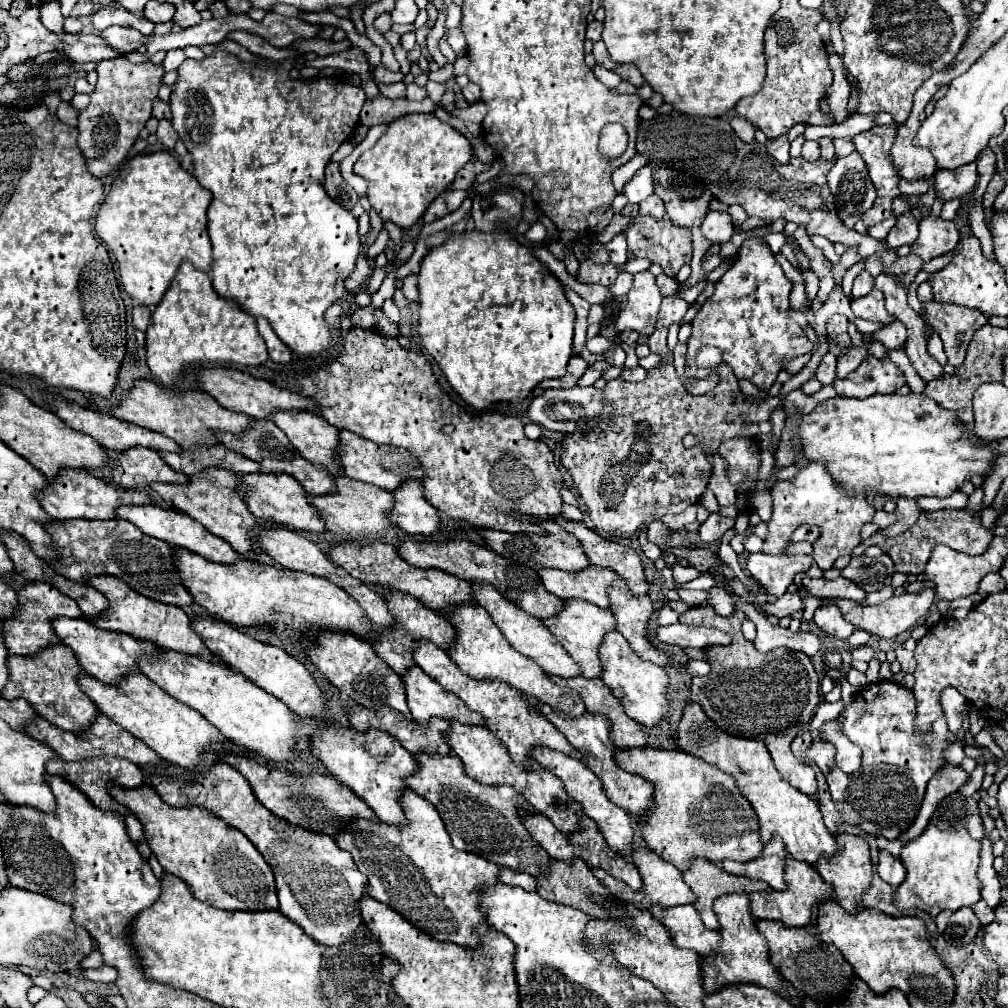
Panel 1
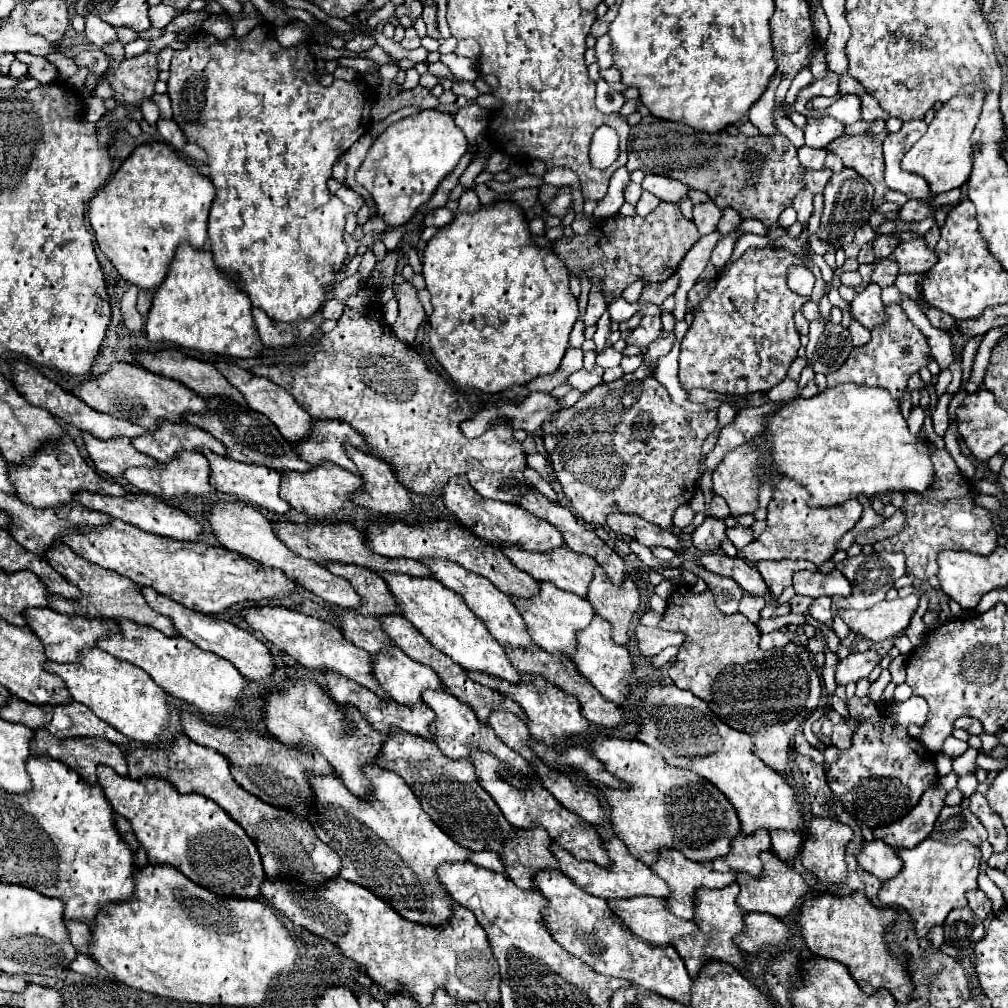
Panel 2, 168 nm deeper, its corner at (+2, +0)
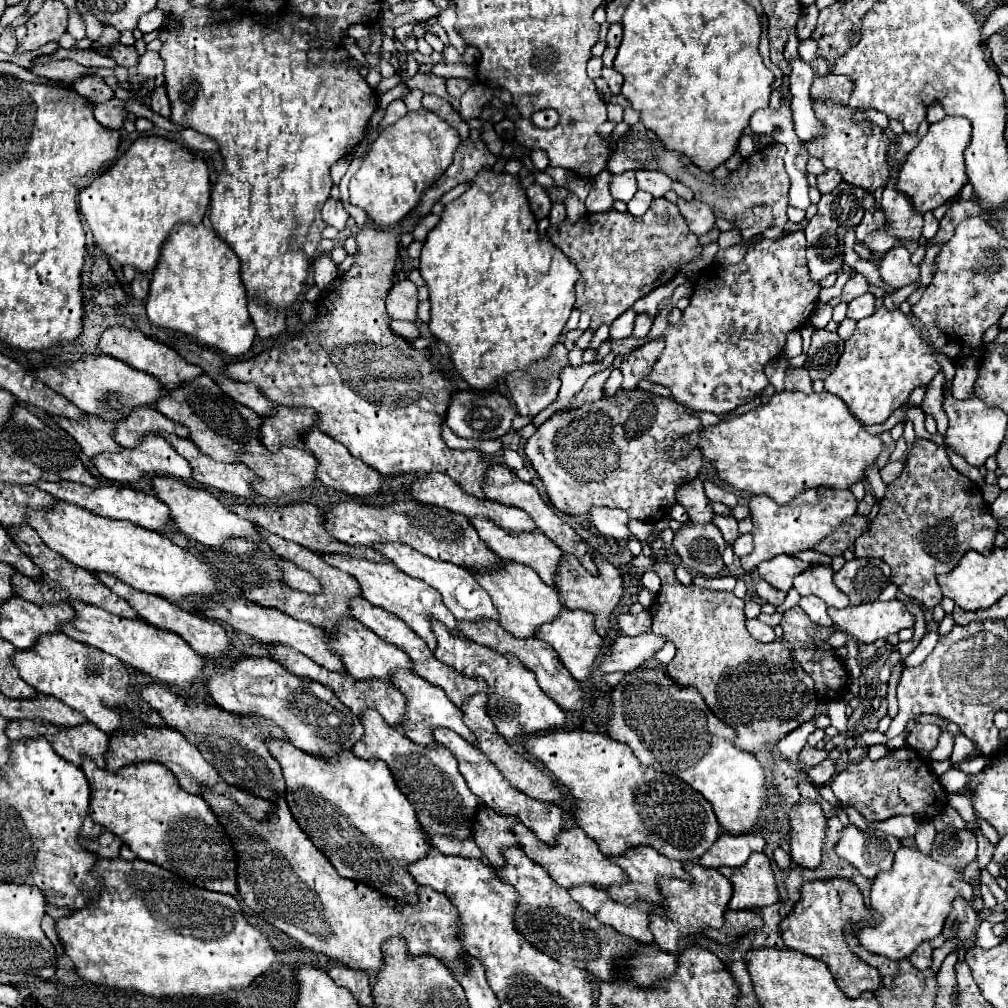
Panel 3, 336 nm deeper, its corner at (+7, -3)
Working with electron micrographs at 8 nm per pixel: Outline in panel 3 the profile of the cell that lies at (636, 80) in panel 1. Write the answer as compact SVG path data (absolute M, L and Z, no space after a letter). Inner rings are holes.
M602 68L602 78L606 80L608 88L610 88L614 94L620 92L620 88L622 88L622 76L620 76L614 68Z

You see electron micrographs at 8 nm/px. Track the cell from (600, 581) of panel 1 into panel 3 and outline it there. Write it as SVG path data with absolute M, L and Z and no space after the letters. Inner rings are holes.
M476 518L476 520L470 520L470 522L476 528L478 536L488 544L488 548L492 548L502 560L512 560L512 562L524 564L524 566L532 568L548 586L556 586L554 578L556 578L560 562L562 562L562 550L556 548L556 544L552 540L548 540L540 530L538 532L530 532L530 534L512 536L512 532L500 532L500 528L496 528L496 524L492 524L490 520Z

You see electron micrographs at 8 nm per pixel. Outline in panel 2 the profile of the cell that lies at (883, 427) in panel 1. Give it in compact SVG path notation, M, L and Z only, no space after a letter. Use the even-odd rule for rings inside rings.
M837 385L817 393L811 399L793 399L781 405L765 425L765 437L769 441L773 471L781 477L789 477L809 491L815 505L839 505L859 495L889 499L893 491L923 493L933 481L933 463L929 443L919 441L907 429L905 417L897 409L897 401L889 397L885 389L861 387L861 385Z

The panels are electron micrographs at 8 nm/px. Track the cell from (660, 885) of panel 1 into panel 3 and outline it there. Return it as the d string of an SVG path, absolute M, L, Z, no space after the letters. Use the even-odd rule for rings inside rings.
M516 824L516 838L522 844L524 854L538 862L542 868L548 870L548 874L552 876L552 880L556 880L556 884L560 884L562 888L570 890L576 886L602 886L602 888L610 888L610 886L620 886L624 882L628 882L628 874L614 864L612 858L604 856L598 848L598 844L586 836L586 832L582 828L570 828L560 832L560 836L556 836L556 844L548 846L542 840L536 838L536 834L532 830L528 830L524 824Z

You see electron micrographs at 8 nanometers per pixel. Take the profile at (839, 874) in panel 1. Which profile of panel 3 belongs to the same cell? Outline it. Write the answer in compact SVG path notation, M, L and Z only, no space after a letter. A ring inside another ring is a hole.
M802 800L790 810L790 822L794 832L790 840L792 860L802 868L816 870L822 864L822 850L828 832L824 810L812 800Z

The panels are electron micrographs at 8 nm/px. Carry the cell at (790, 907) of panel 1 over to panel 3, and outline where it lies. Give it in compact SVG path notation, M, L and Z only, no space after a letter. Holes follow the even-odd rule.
M756 852L742 868L718 868L734 886L730 910L754 910L780 902L778 884L774 880L770 858Z

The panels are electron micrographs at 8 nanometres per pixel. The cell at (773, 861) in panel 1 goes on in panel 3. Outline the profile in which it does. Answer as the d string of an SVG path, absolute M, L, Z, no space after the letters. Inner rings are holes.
M728 832L720 834L720 840L698 860L704 868L742 868L752 852L764 852L764 838L760 832L748 832L744 836L732 836Z

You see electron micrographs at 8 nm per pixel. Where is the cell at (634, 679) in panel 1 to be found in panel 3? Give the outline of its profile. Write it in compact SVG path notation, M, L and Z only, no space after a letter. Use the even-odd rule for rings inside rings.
M566 608L566 612L562 612L562 616L558 616L552 624L544 624L544 628L540 628L540 634L536 634L536 636L540 640L548 642L556 650L562 664L568 668L568 672L578 682L586 682L586 680L592 678L592 670L594 670L596 660L600 658L604 640L594 630L594 616L590 612L580 612L580 610L568 610Z

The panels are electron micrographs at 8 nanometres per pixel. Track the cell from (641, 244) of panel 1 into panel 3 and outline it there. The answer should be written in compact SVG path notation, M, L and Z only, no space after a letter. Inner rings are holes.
M666 198L652 200L648 212L640 218L608 210L602 214L584 214L576 224L568 220L558 226L552 224L548 238L580 270L576 306L592 316L592 332L602 324L612 324L638 298L670 282L680 272L680 266L696 258L702 250L698 236L690 232L678 206Z

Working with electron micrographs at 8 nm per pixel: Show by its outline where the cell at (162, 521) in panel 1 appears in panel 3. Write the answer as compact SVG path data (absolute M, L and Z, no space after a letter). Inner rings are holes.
M40 482L36 486L42 488L44 492L50 492L58 500L86 508L92 514L114 518L114 520L128 520L128 522L142 526L146 530L152 530L152 532L164 532L170 524L170 510L166 508L164 502L160 502L156 496L144 494L140 490L132 490L128 486L116 486L116 484L108 484L108 482L100 482L98 488L90 488L90 486L76 484L76 482Z

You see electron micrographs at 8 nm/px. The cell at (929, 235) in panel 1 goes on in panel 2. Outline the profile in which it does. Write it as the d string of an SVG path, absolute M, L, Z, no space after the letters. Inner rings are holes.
M911 239L901 241L899 247L889 255L891 261L899 265L901 275L913 275L913 273L927 273L933 263L937 263L937 255L933 249L925 245L923 239Z

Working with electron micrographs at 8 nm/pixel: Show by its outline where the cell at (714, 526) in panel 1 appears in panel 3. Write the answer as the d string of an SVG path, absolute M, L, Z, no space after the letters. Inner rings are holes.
M712 522L682 526L674 536L674 548L682 562L690 570L710 578L722 572L724 562L720 556L726 546L728 544L722 538L722 532Z

